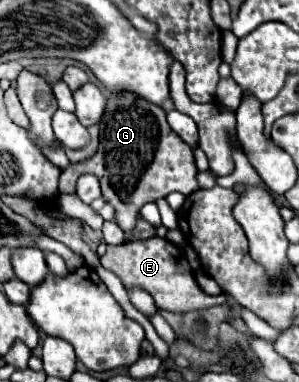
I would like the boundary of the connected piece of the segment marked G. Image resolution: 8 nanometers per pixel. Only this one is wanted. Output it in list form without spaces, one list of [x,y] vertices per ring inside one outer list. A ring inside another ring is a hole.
[[[110,94],[108,96],[108,110],[104,112],[104,122],[100,122],[100,148],[96,156],[92,156],[86,162],[70,164],[68,170],[62,170],[60,176],[60,192],[68,192],[68,180],[78,180],[82,174],[94,174],[100,178],[102,184],[102,196],[108,204],[116,208],[116,222],[124,232],[130,232],[135,226],[140,208],[147,202],[156,202],[158,198],[168,196],[170,192],[182,192],[192,194],[196,192],[198,180],[198,168],[194,162],[192,148],[168,126],[166,112],[160,106],[152,106],[150,102],[144,102],[142,98],[136,98],[134,94]]]

